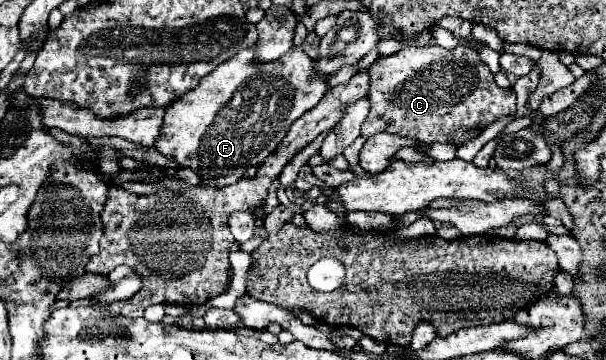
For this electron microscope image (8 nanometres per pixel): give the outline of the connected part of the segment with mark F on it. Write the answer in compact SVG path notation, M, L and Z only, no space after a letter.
M253 48L241 50L229 62L217 66L209 76L205 76L199 86L185 96L177 98L165 114L163 134L155 148L165 156L175 156L183 166L193 168L209 186L229 186L241 180L247 166L257 166L263 162L285 138L289 126L307 110L317 106L325 96L327 84L313 78L313 60L307 54L287 52L279 60L269 64L253 64Z

